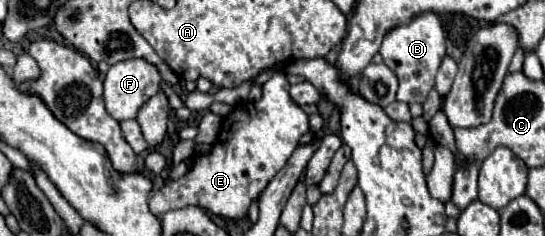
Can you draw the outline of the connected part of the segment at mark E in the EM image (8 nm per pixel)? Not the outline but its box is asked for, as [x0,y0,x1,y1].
[149,73,307,219]

